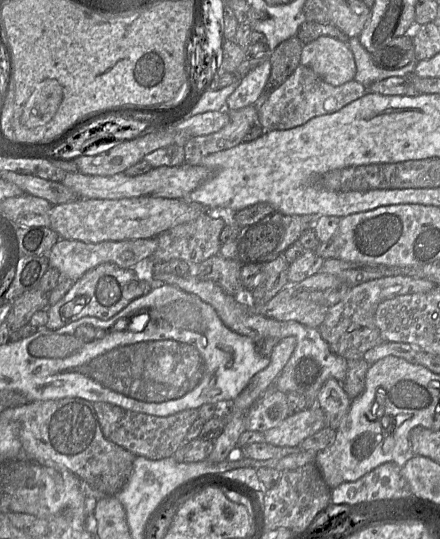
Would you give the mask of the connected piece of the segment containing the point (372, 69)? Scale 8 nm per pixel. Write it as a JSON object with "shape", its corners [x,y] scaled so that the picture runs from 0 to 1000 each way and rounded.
{"shape":[[[816,67],[793,71],[789,80],[802,98],[809,119],[805,148],[820,154],[834,165],[855,150],[866,150],[889,143],[925,143],[939,134],[939,126],[945,119],[945,113],[941,113],[905,130],[880,130],[877,126],[861,124],[850,117],[845,100],[823,85]]]}

